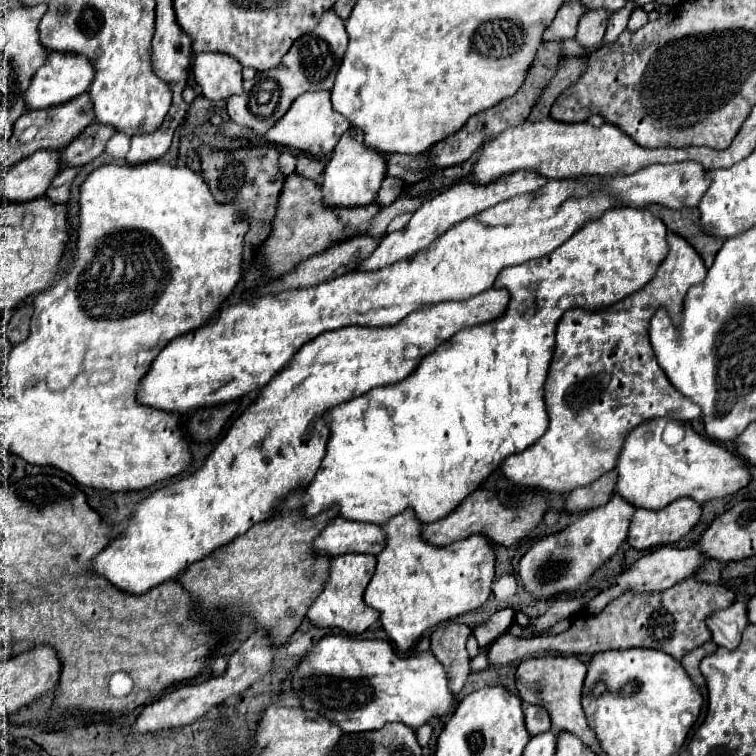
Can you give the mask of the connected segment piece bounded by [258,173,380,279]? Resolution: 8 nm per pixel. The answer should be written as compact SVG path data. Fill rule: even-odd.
M296 173L288 175L284 181L284 187L282 187L278 207L276 207L272 231L258 253L258 259L264 261L264 265L262 265L264 275L276 279L276 277L288 273L296 263L340 243L340 235L348 235L348 231L364 231L364 227L368 227L370 219L378 211L380 211L380 207L376 207L374 203L370 203L366 207L356 207L356 209L354 207L352 209L324 207L320 203L318 183L308 181Z

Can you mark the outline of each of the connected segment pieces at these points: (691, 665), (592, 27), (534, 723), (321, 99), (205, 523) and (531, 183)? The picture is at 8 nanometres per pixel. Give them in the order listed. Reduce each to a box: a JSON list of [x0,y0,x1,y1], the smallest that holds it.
[[682,641,718,687],[576,9,608,49],[524,705,550,735],[220,91,350,157],[90,289,506,595],[356,171,548,271]]

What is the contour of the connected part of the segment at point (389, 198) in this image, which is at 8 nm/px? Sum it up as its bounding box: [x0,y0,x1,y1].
[374,177,404,207]

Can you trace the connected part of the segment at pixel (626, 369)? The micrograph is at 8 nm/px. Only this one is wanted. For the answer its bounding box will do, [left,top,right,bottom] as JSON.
[500,233,706,495]

